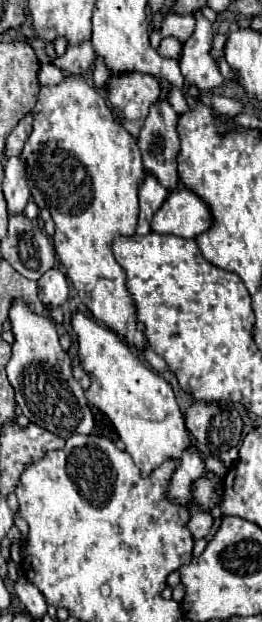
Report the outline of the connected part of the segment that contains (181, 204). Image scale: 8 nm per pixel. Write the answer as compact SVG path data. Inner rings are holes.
M187 188L171 192L151 222L153 232L173 234L181 238L195 238L209 230L209 226L209 208Z

